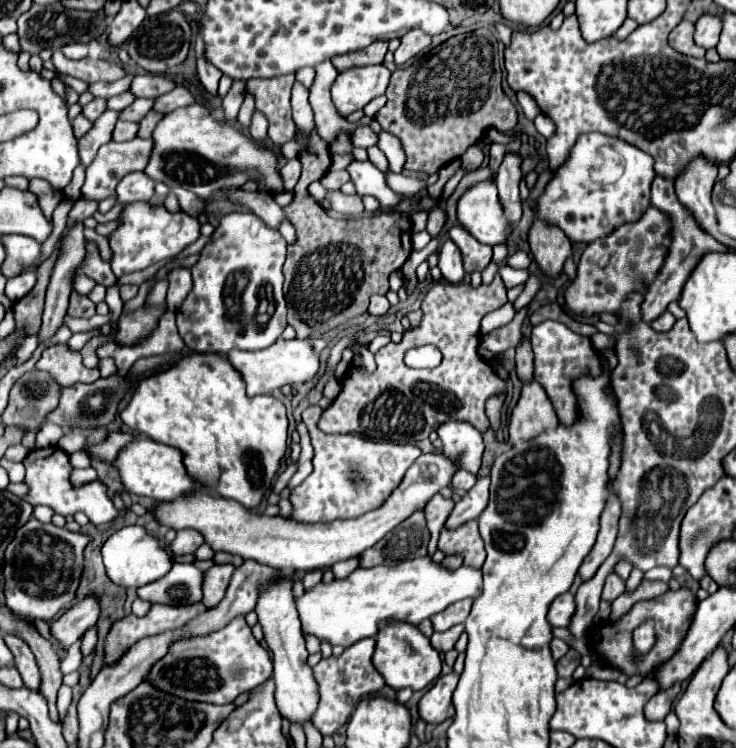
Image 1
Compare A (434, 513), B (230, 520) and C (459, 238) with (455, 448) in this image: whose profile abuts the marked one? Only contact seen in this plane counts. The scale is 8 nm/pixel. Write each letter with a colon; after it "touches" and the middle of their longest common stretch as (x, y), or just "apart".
A: apart
B: touches (449, 459)
C: apart

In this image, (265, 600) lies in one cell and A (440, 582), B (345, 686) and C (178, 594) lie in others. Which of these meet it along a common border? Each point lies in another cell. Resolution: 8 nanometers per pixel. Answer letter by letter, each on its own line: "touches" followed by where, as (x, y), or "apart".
A: touches (298, 617)
B: touches (317, 692)
C: apart

